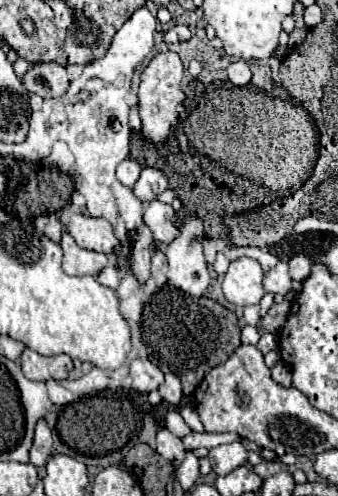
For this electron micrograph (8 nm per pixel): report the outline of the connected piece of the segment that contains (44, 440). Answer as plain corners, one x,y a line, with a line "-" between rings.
41,418
41,422
37,422
35,426
35,438
33,438
33,446
31,446
31,464
37,466
39,470
45,468
47,458
51,456
51,448
53,448
53,440
51,440
51,430
45,422
45,418

